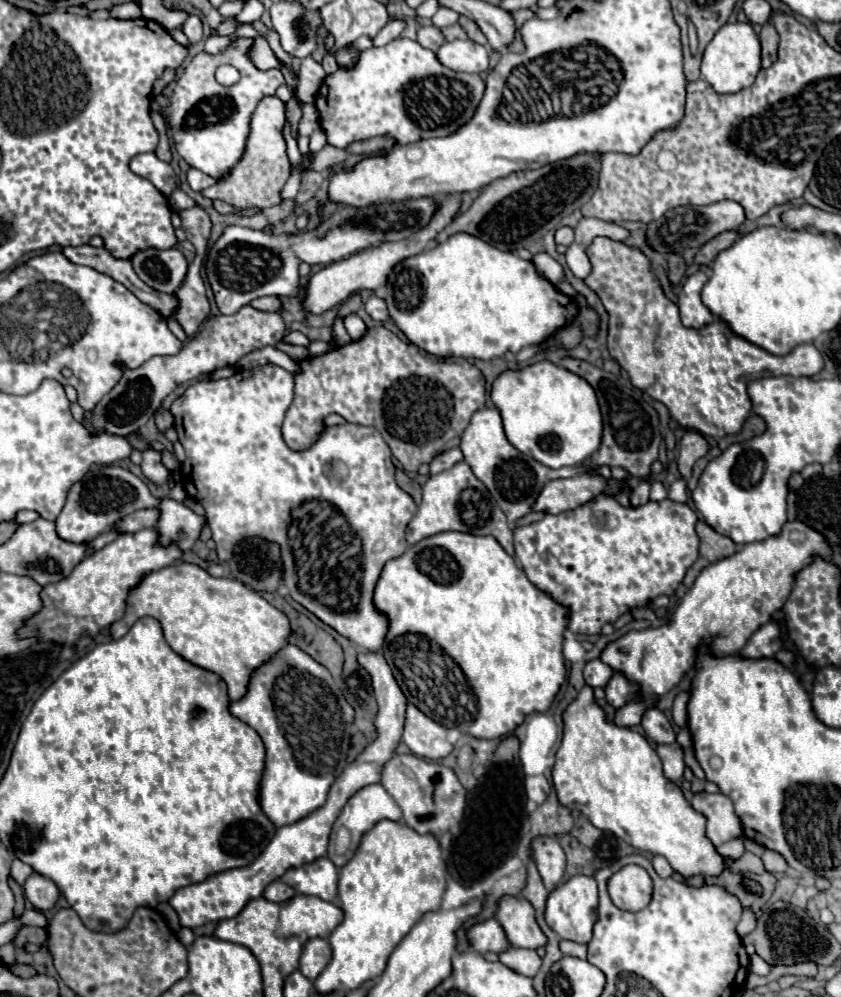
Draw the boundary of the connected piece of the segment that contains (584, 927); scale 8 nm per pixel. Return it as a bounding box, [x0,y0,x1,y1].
[546,875,598,943]

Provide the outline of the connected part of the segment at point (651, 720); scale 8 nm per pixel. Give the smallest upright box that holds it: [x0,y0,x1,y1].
[642,709,676,745]

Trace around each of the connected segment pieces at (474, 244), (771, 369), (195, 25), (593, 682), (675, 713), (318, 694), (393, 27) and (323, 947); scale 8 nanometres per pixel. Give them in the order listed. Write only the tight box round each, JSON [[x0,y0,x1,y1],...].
[[386,233,578,361],[584,237,824,439],[182,15,202,43],[584,659,612,687],[672,691,690,727],[230,643,354,827],[372,19,406,47],[300,937,332,981]]

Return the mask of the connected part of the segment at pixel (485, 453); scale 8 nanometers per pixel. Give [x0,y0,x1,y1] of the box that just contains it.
[460,409,588,523]

